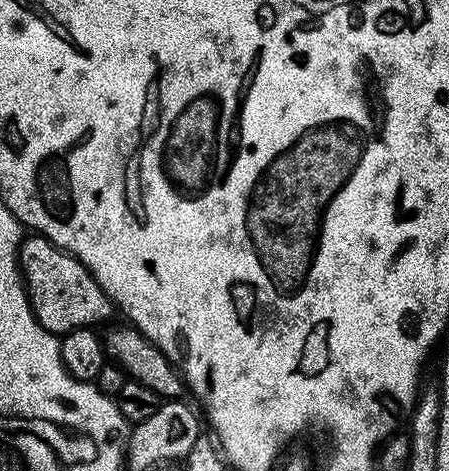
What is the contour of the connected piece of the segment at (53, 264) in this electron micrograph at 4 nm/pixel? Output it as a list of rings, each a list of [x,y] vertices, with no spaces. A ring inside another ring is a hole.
[[[31,234],[20,244],[19,273],[23,275],[23,285],[27,288],[27,297],[39,325],[55,336],[61,338],[69,330],[106,325],[113,313],[111,299],[85,265],[44,236]]]

